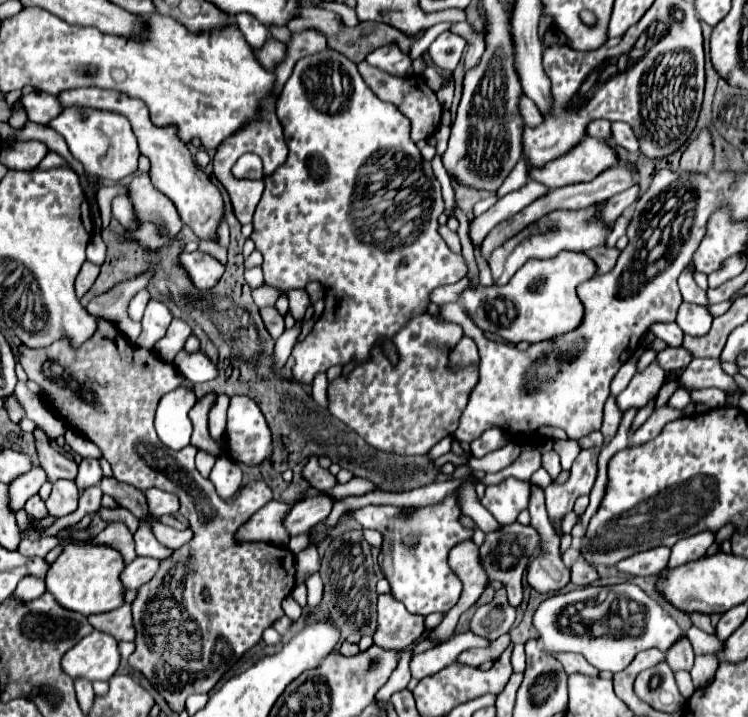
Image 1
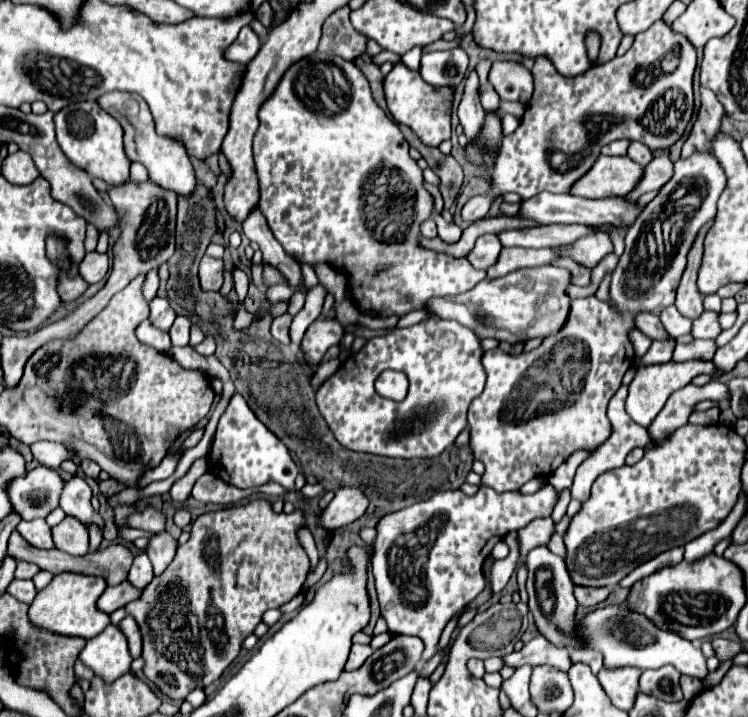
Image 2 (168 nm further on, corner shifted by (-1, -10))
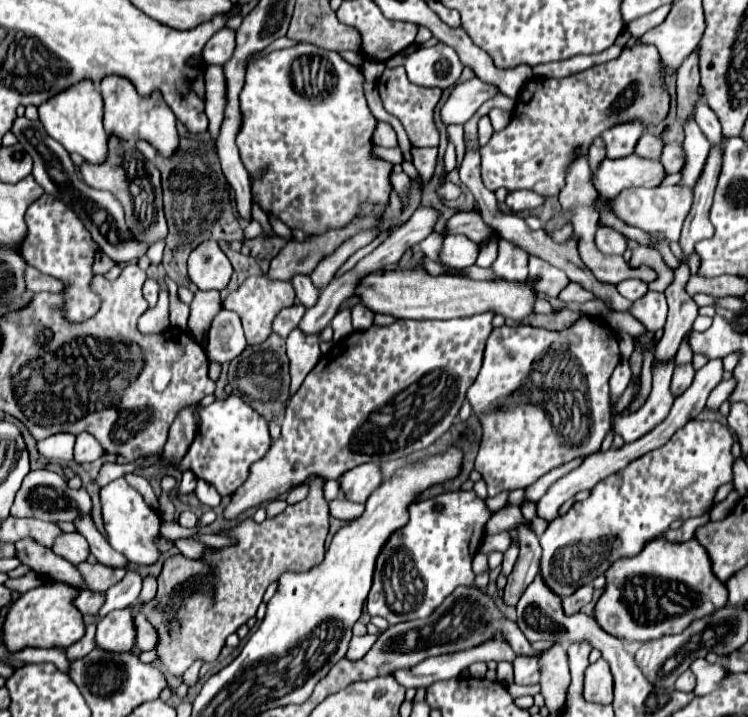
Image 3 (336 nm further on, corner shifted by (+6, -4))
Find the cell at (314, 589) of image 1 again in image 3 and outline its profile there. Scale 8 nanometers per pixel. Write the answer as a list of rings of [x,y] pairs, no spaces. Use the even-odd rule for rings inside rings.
[[[231,394],[227,400],[215,400],[211,406],[199,410],[199,428],[185,456],[181,462],[165,464],[175,466],[179,472],[191,470],[197,478],[213,484],[221,496],[231,496],[247,480],[249,466],[263,458],[267,446],[271,446],[271,436],[265,426],[265,418]]]

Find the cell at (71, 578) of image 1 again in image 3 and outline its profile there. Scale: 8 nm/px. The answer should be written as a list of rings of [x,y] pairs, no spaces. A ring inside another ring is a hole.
[[[49,582],[19,596],[9,606],[1,624],[1,642],[7,652],[17,654],[25,648],[69,648],[81,640],[85,634],[83,616],[71,606],[71,598],[75,598],[77,592],[79,590],[71,590],[71,586],[63,586],[61,582]]]

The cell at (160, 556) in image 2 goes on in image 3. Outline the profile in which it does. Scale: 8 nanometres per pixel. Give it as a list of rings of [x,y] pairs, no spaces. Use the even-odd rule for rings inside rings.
[[[147,576],[147,578],[143,580],[143,590],[141,590],[141,596],[139,596],[137,604],[141,606],[141,604],[151,602],[151,600],[155,598],[155,594],[157,594],[157,582],[155,582],[153,576]]]

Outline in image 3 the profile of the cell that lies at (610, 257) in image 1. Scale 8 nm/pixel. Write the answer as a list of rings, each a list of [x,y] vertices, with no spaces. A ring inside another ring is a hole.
[[[529,258],[529,282],[535,292],[545,292],[555,298],[569,284],[569,278],[563,274],[563,270],[555,270],[555,266],[549,262]]]

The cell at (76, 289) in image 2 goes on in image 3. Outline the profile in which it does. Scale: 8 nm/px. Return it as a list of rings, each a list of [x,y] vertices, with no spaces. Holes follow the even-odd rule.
[[[27,268],[25,270],[25,288],[29,292],[59,292],[63,290],[61,282],[55,282],[55,278],[39,274],[39,270],[35,268]]]

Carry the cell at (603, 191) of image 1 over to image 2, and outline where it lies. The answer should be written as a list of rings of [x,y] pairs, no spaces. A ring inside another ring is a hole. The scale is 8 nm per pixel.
[[[666,154],[662,156],[656,156],[646,168],[644,168],[644,174],[640,178],[640,182],[636,184],[636,188],[632,192],[628,192],[626,196],[622,196],[626,202],[634,202],[638,200],[642,194],[646,192],[654,192],[658,188],[662,188],[662,184],[666,184],[666,180],[670,180],[674,168],[672,168],[672,162]]]

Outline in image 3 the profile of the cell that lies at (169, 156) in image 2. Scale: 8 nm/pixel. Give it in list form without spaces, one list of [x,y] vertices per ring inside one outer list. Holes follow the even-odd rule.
[[[115,74],[105,76],[99,82],[99,86],[101,86],[103,102],[105,102],[103,124],[105,124],[107,134],[119,134],[119,138],[127,138],[127,140],[143,138],[151,142],[155,150],[161,154],[171,154],[171,150],[175,150],[175,146],[179,144],[179,136],[175,128],[175,114],[165,104],[159,90],[153,90],[149,96],[139,96],[135,86],[127,78],[115,76]]]

